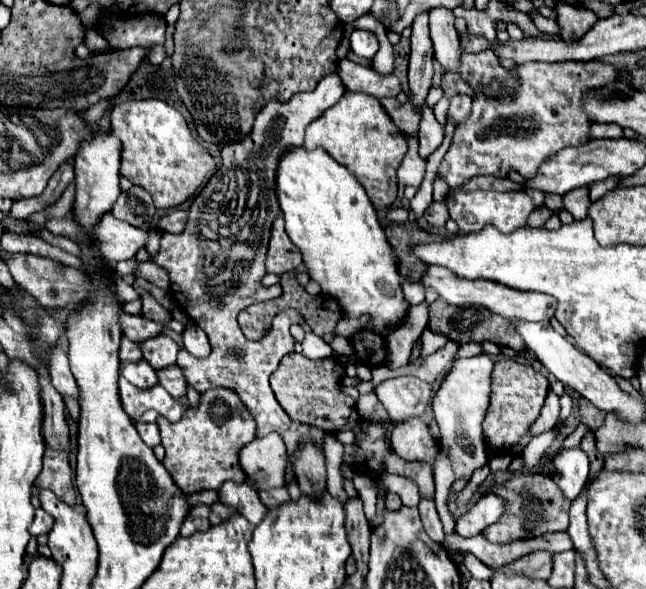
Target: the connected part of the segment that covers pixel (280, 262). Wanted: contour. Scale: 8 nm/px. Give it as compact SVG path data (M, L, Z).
M279 216L271 228L271 240L269 240L269 252L267 252L267 272L281 276L285 272L295 270L299 264L301 264L301 252L289 240L285 232L283 216Z

